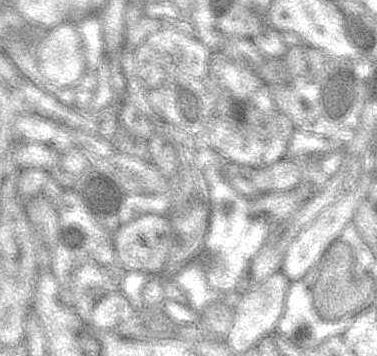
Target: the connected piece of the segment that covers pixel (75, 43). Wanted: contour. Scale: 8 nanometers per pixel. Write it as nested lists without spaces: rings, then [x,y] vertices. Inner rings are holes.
[[[73,22],[48,30],[37,45],[37,61],[43,76],[60,87],[76,82],[85,71],[81,36]]]

